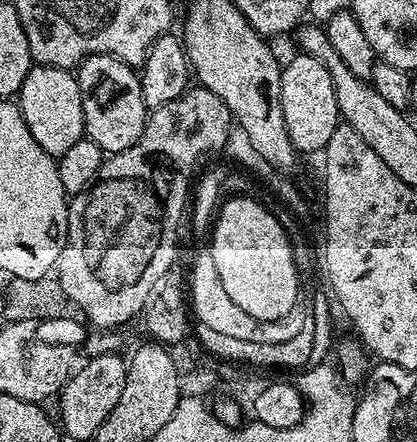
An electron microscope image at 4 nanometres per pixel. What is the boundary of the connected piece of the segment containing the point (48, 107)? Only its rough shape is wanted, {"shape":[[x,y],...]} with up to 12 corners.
{"shape":[[31,66],[16,106],[38,150],[83,134],[76,79]]}

